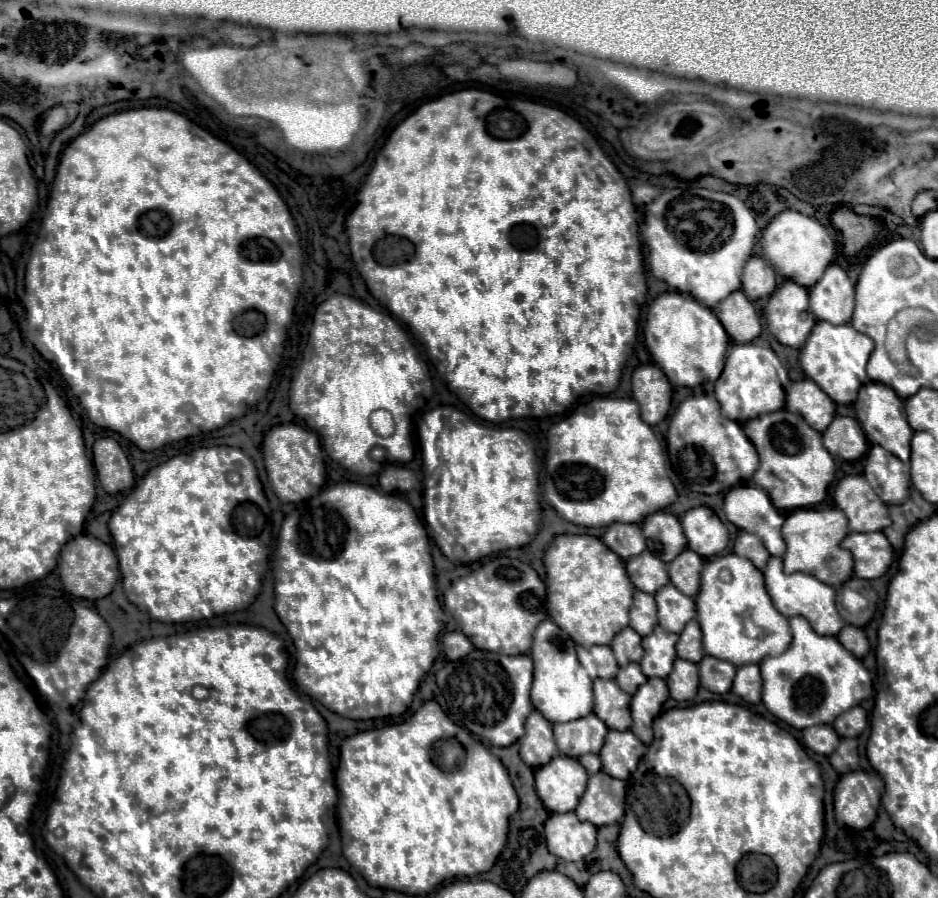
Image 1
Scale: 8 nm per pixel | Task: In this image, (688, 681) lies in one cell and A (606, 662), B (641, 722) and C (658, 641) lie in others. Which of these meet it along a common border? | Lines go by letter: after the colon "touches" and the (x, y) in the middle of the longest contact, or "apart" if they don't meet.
A: apart
B: touches (667, 688)
C: touches (671, 669)

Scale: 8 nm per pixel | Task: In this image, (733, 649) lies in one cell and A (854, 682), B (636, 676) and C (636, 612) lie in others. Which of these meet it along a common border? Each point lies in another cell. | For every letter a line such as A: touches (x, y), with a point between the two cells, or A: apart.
A: touches (786, 648)
B: apart
C: apart

